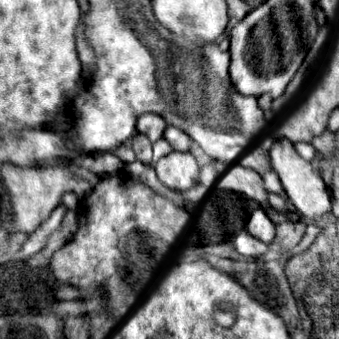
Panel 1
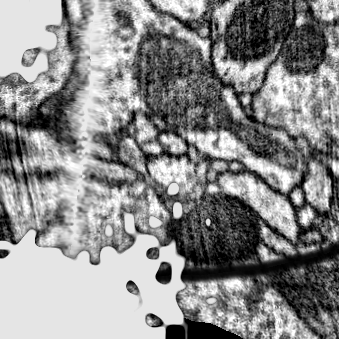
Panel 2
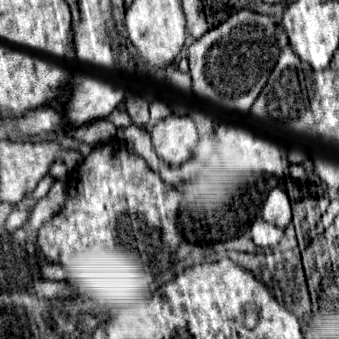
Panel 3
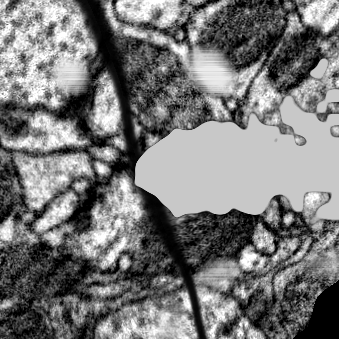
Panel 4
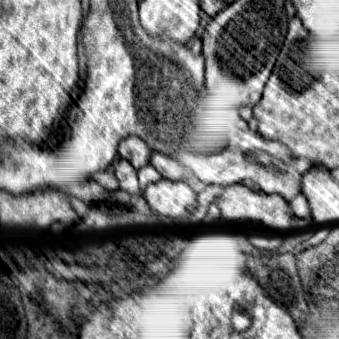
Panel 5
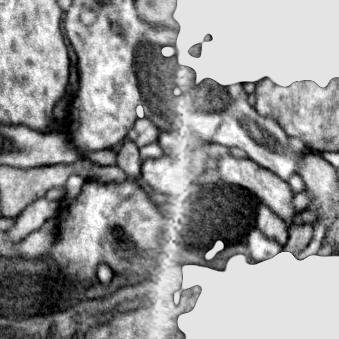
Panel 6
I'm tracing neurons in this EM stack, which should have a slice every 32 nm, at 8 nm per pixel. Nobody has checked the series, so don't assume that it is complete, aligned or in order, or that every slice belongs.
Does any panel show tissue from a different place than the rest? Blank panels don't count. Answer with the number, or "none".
none

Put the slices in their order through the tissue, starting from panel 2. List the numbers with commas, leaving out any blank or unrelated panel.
2, 6, 4, 5, 1, 3

